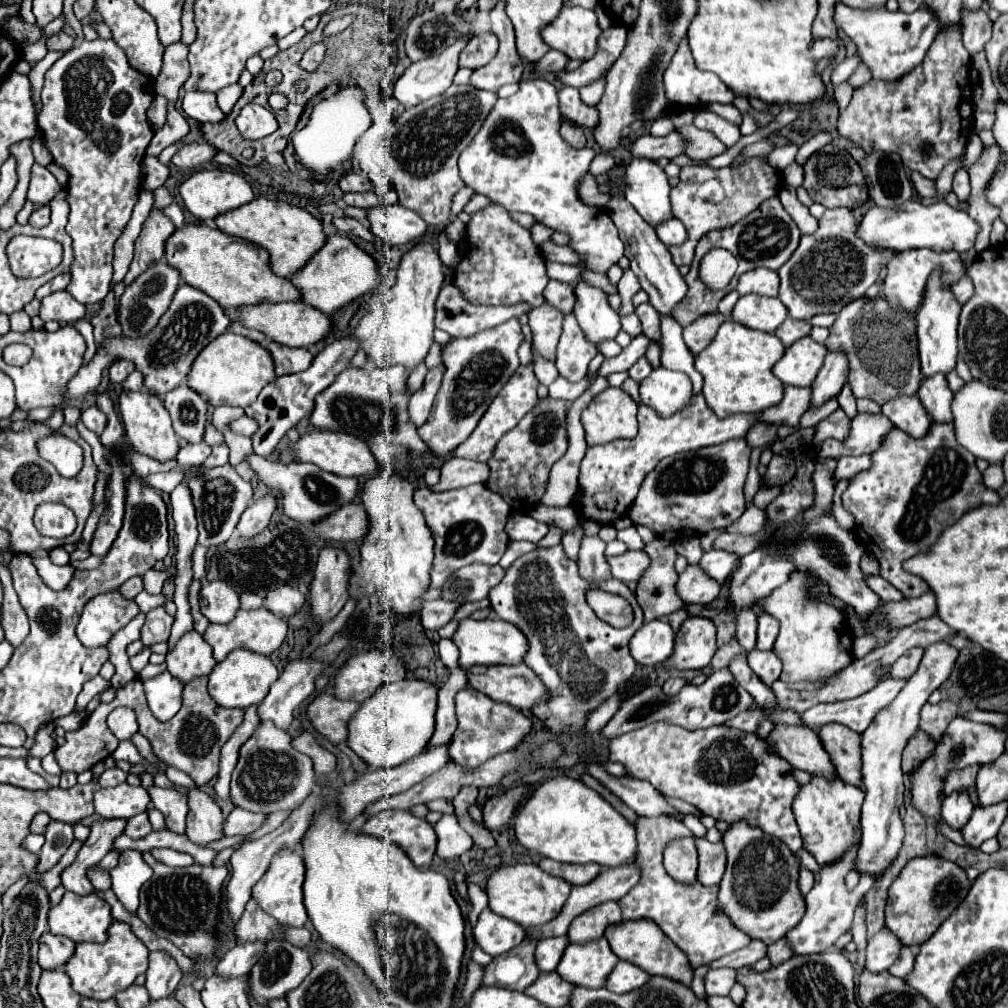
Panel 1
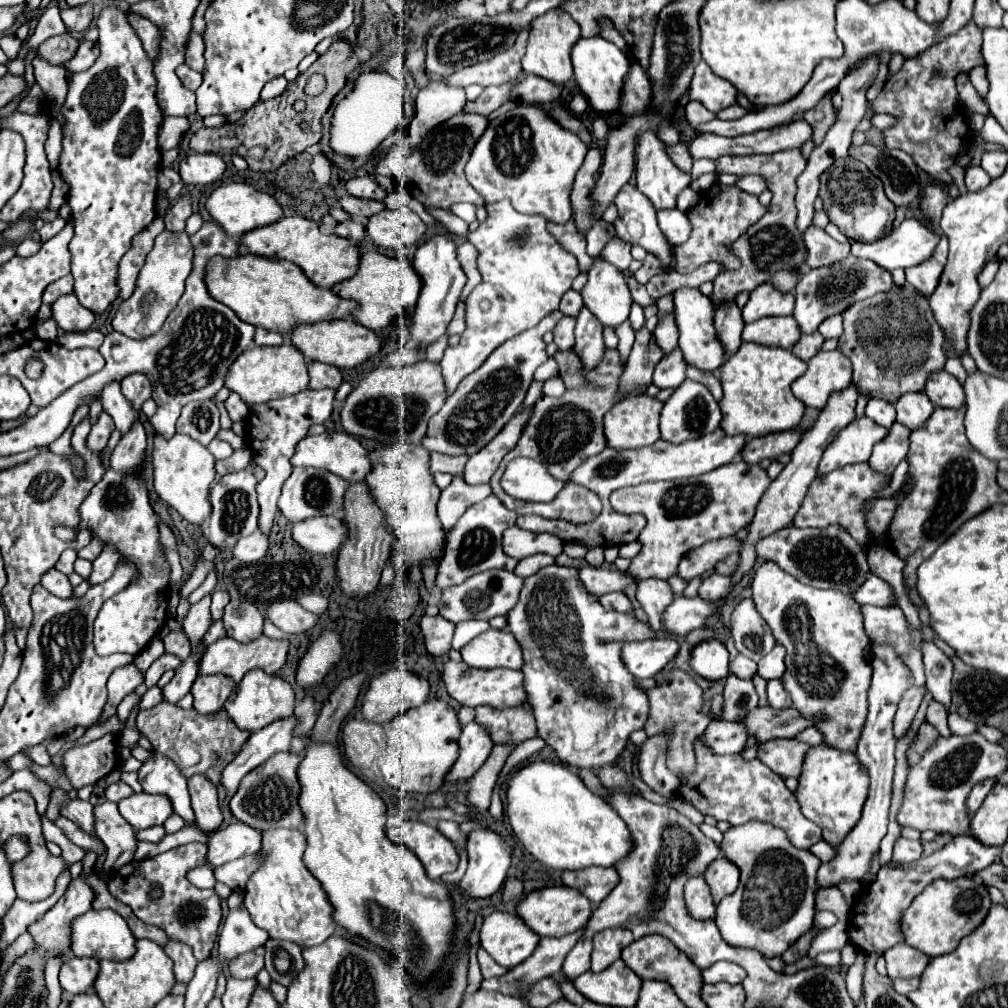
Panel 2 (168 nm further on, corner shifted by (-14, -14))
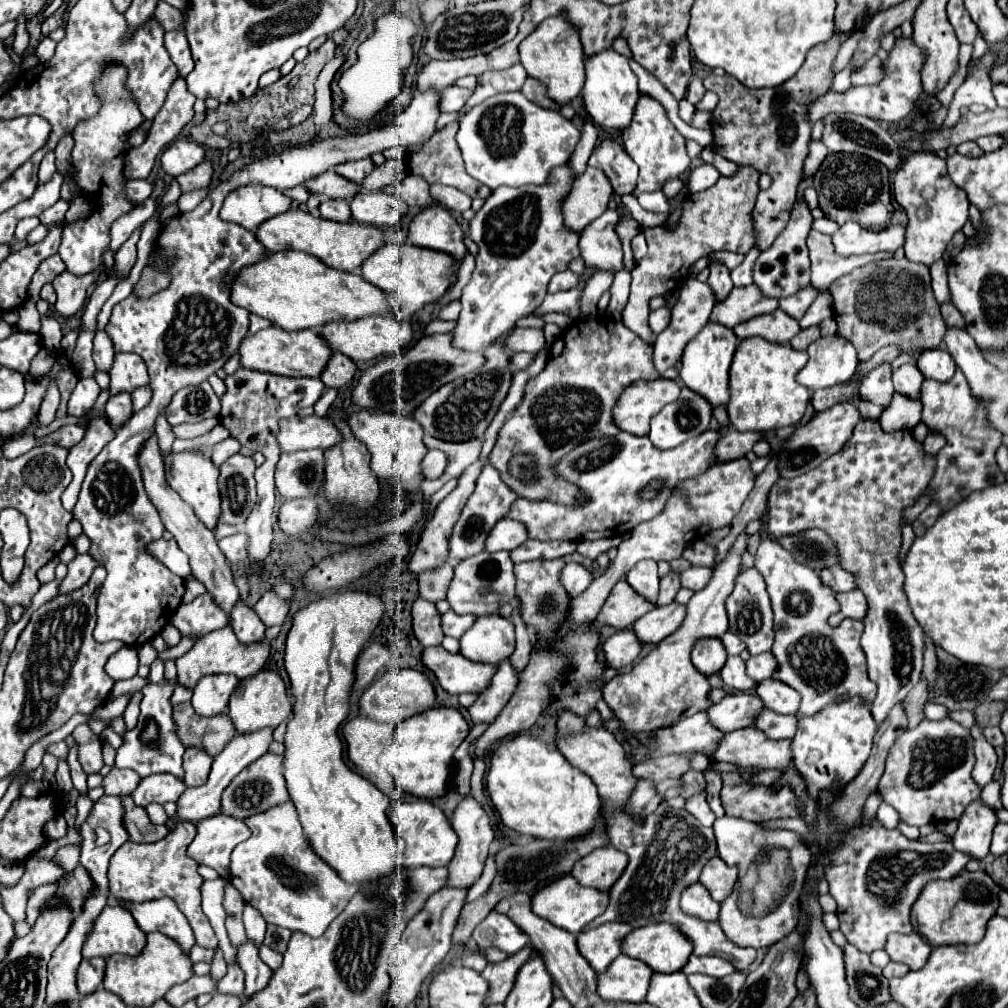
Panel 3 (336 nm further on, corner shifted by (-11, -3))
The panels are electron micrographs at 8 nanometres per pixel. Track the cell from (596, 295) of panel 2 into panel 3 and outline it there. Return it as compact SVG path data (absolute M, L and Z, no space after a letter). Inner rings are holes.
M607 209L601 217L597 217L583 229L579 251L587 267L597 267L599 271L623 269L623 249L615 231L617 221L617 209Z

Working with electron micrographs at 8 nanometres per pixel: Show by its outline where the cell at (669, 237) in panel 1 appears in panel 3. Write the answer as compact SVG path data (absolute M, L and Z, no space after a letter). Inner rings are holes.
M663 191L641 193L637 197L637 201L645 211L651 211L651 213L667 213L669 211L669 203L667 203L667 197L663 195Z

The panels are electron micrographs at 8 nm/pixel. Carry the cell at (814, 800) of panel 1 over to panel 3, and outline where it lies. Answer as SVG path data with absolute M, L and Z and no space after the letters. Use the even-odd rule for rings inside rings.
M853 697L841 703L829 703L821 713L813 717L799 717L797 733L793 737L793 765L807 781L809 795L817 801L821 789L841 787L853 781L853 777L865 765L873 735L877 731L877 723L873 721L869 703L861 701L861 697Z

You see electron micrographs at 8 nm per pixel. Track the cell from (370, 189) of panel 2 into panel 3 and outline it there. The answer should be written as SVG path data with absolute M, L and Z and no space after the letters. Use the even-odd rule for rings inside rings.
M367 157L367 159L361 159L361 161L347 161L347 163L341 163L335 167L335 173L343 175L345 179L353 181L353 183L361 183L371 171L373 171L373 161Z

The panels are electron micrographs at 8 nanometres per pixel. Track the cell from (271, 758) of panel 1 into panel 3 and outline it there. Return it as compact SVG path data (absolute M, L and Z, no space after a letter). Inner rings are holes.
M265 753L265 757L259 757L257 761L253 761L253 765L245 767L245 773L239 773L229 783L229 789L225 789L221 799L221 813L235 819L247 819L251 815L263 813L269 807L275 807L285 801L289 801L289 793L283 777L283 755Z

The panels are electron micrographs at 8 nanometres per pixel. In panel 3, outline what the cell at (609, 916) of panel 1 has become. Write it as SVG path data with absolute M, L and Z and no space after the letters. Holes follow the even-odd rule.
M605 923L591 931L577 935L579 953L589 961L589 965L603 973L615 957L621 955L621 941L631 933L631 925L625 923Z

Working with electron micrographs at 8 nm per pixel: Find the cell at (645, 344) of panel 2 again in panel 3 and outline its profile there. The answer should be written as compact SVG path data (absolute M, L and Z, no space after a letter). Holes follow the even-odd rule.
M739 167L739 171L731 177L719 177L719 181L695 195L687 195L683 201L681 217L675 229L665 225L647 227L643 235L647 235L647 255L637 261L631 271L631 295L621 313L621 321L641 339L653 343L653 333L647 325L649 315L649 299L669 293L677 289L677 285L687 277L687 269L695 263L695 257L705 257L715 251L733 251L747 253L755 245L755 229L753 229L753 205L759 193L759 171L753 167Z

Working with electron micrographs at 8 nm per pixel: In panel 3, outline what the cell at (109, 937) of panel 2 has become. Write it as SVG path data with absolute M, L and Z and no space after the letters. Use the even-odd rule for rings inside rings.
M107 905L83 945L83 959L107 959L117 953L139 955L145 945L147 935L135 925L133 915L119 905Z

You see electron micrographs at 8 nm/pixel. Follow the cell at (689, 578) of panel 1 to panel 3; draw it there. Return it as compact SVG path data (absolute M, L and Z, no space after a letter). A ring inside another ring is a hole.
M675 601L667 607L655 607L647 615L643 615L639 621L635 621L633 633L637 635L637 641L643 641L641 647L657 645L667 635L677 631L681 621L685 619L685 613L687 609Z

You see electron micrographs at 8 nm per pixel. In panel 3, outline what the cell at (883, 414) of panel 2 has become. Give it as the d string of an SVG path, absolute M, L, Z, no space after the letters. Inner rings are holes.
M881 363L875 367L861 385L861 397L869 401L877 401L879 405L887 407L893 395L893 383L891 383L891 363Z

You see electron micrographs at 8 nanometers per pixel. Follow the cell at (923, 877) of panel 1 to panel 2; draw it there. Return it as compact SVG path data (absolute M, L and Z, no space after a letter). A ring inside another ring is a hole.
M956 878L956 880L934 880L924 892L920 892L910 908L902 916L902 932L906 944L924 952L930 958L950 954L958 940L972 932L988 914L990 896L982 882L974 878Z

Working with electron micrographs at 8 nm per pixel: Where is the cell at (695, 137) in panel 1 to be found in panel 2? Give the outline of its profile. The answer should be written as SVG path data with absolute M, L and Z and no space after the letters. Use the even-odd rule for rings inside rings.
M790 148L790 150L782 150L782 152L774 152L774 154L754 154L754 156L722 156L716 160L716 172L718 174L738 174L738 176L746 176L746 174L760 174L766 178L768 190L772 190L772 204L768 206L768 212L760 218L760 222L756 222L754 226L750 226L730 248L730 252L734 256L738 256L742 260L742 268L740 270L722 270L716 278L714 278L714 292L712 292L712 304L714 308L718 308L720 304L732 300L740 294L740 292L752 292L758 284L772 280L772 276L778 270L786 270L786 272L798 272L804 266L804 256L806 256L806 248L804 248L804 240L802 234L796 228L796 206L794 206L794 194L796 194L796 178L802 174L802 170L806 168L806 158L802 156L800 148Z

